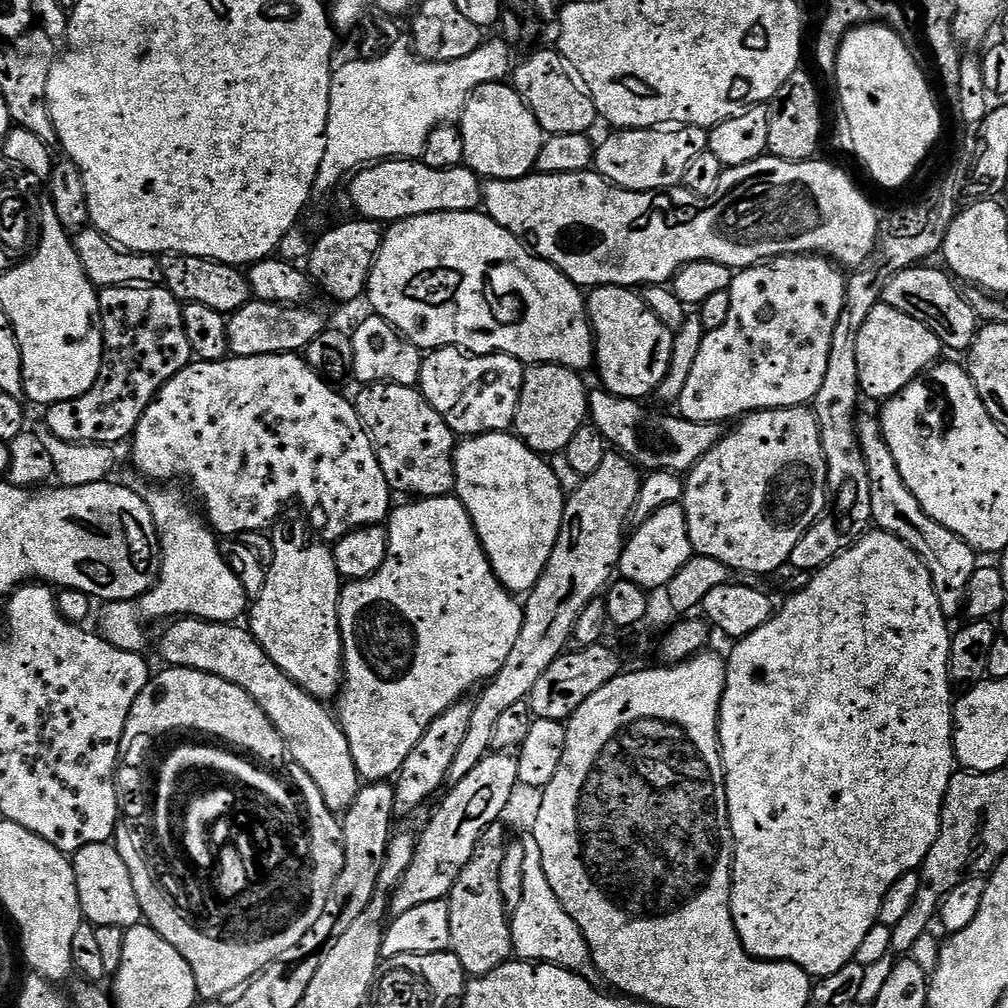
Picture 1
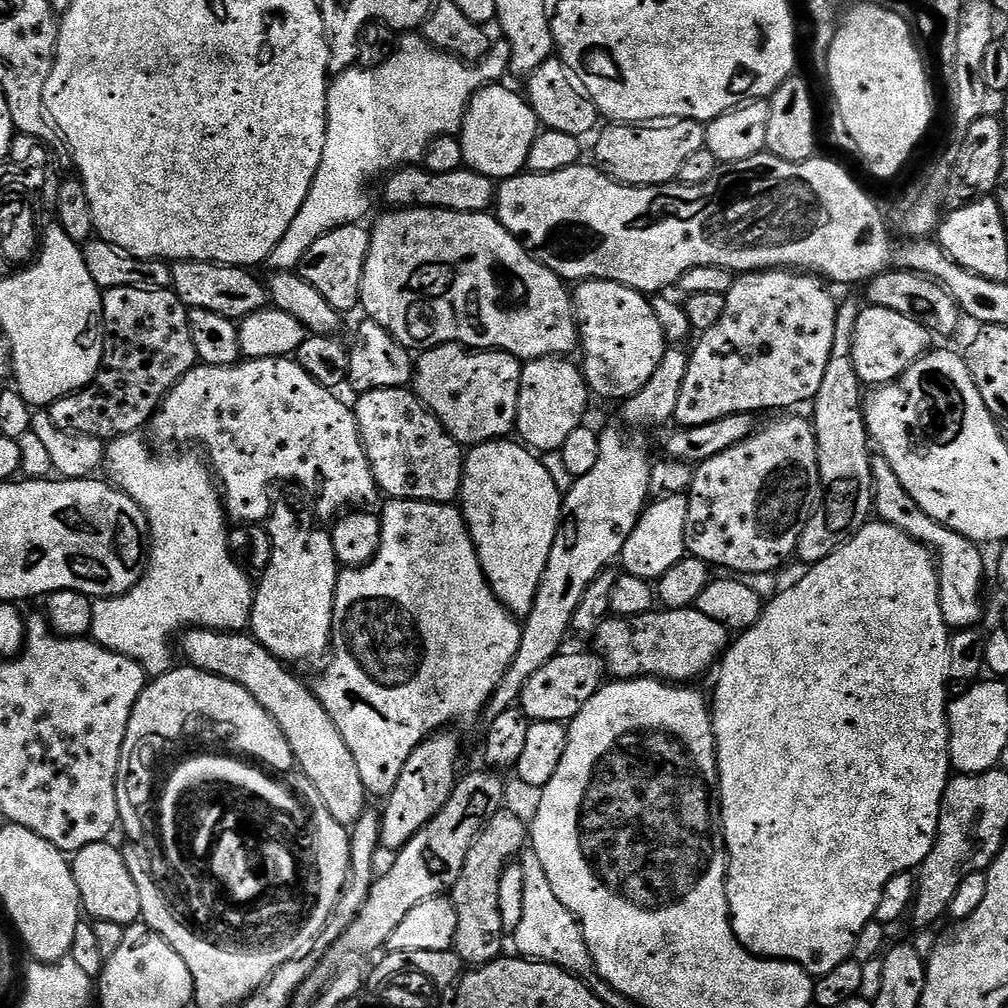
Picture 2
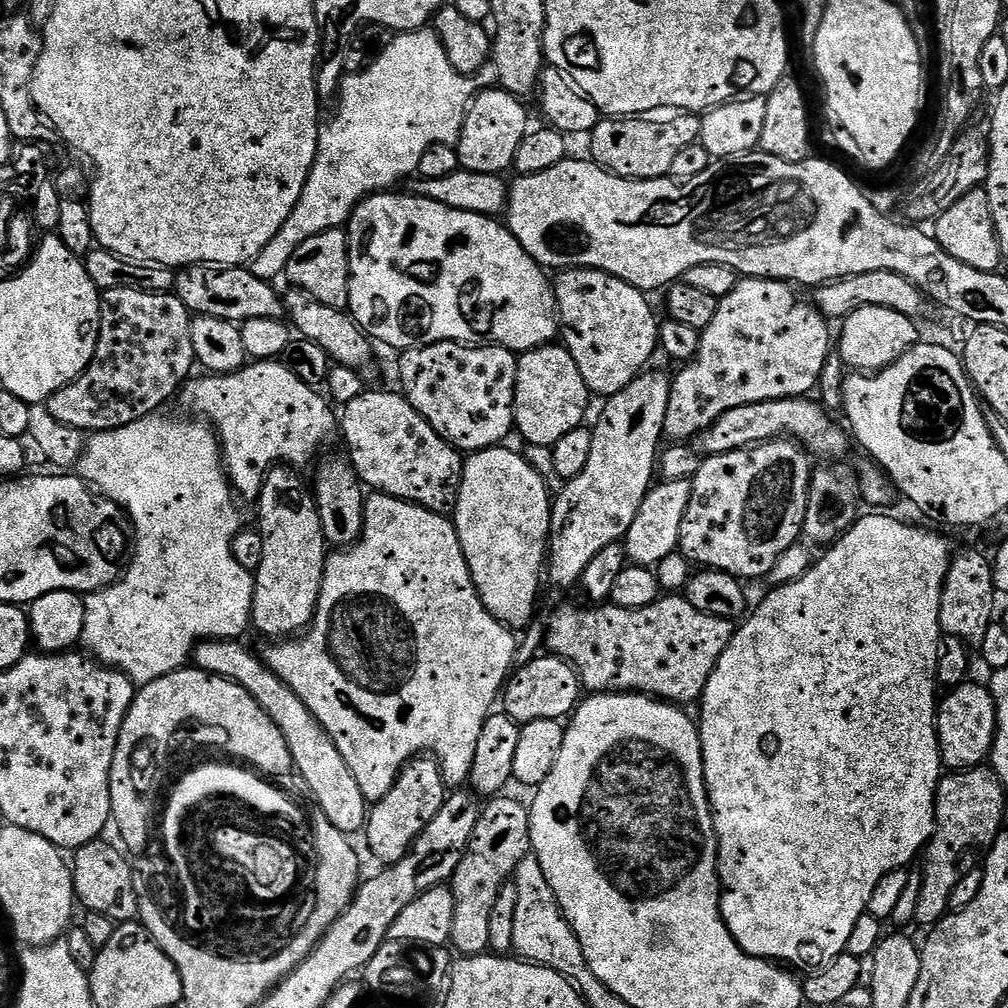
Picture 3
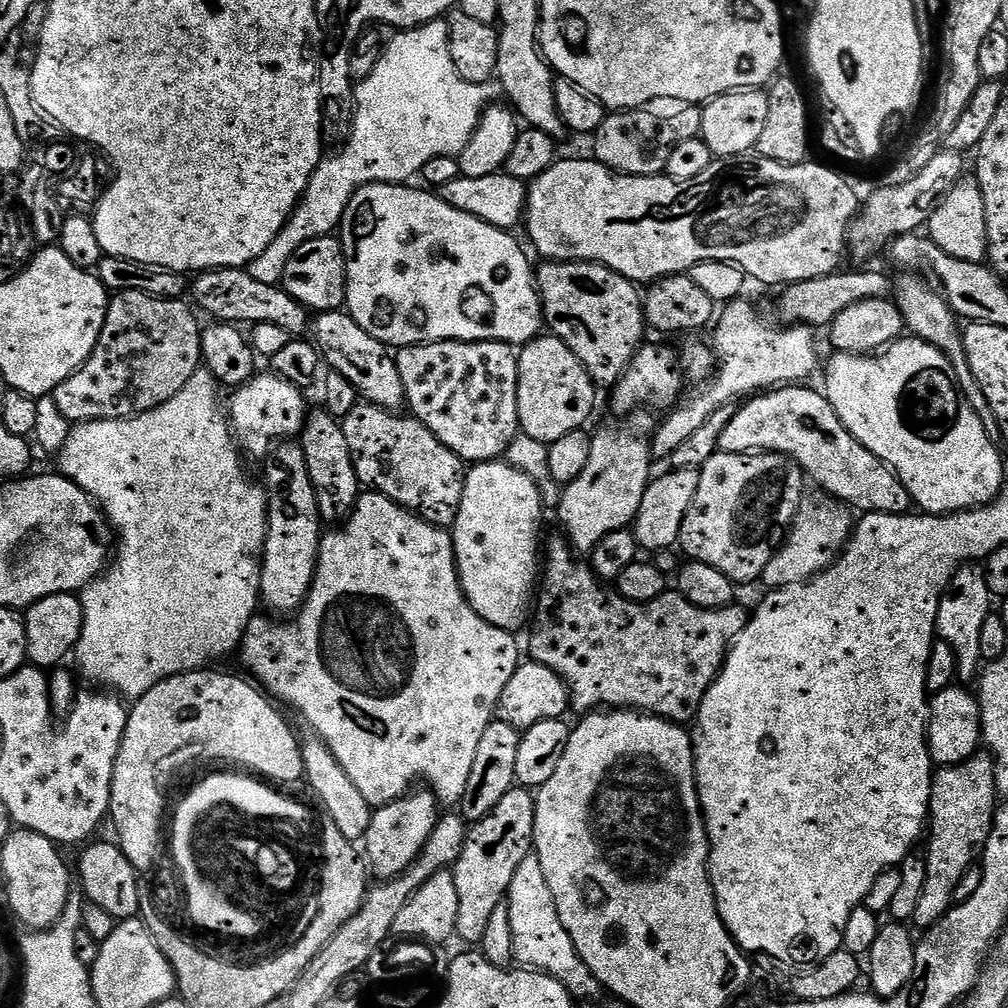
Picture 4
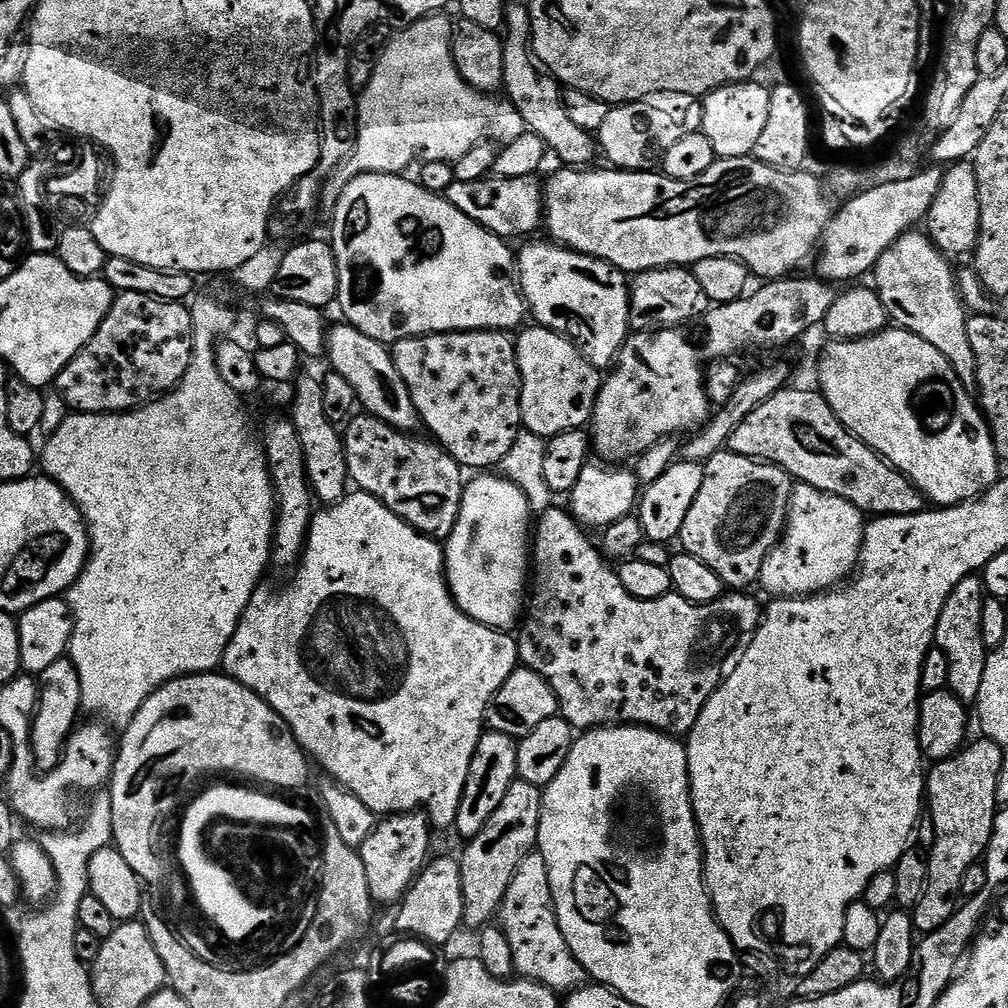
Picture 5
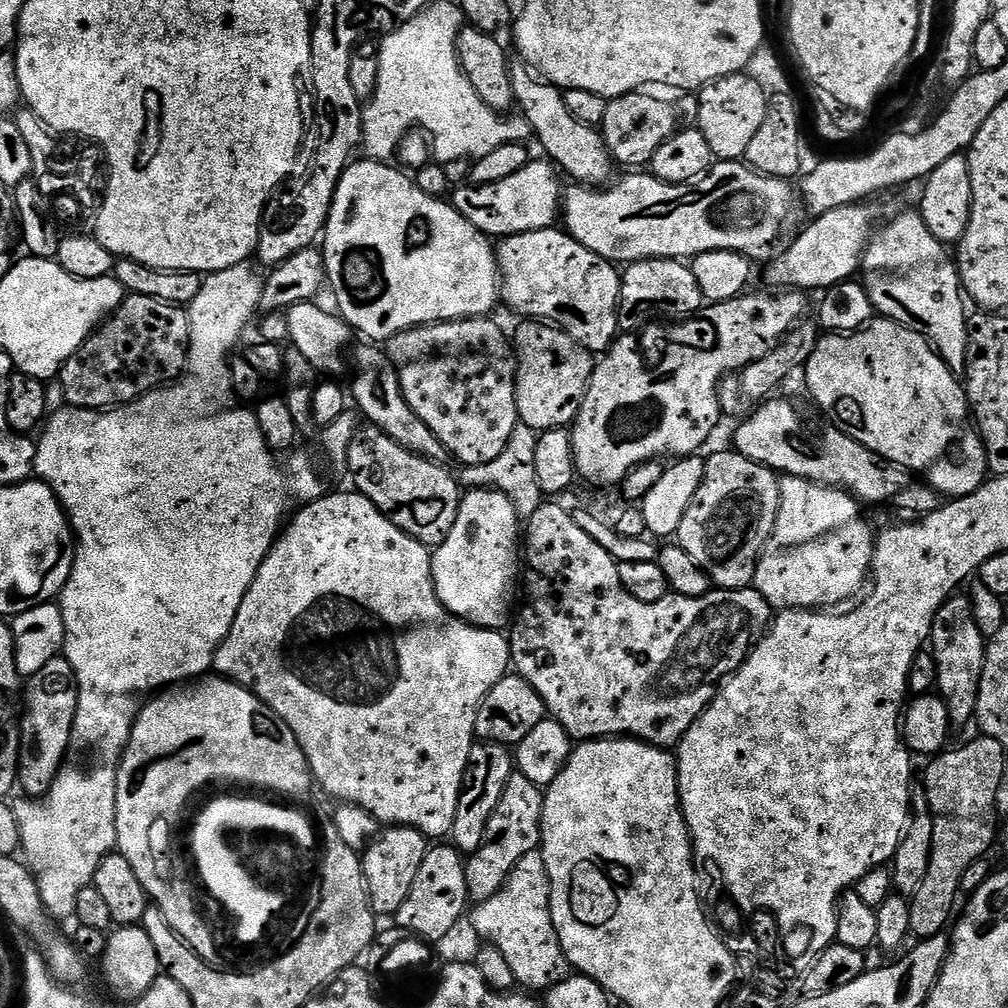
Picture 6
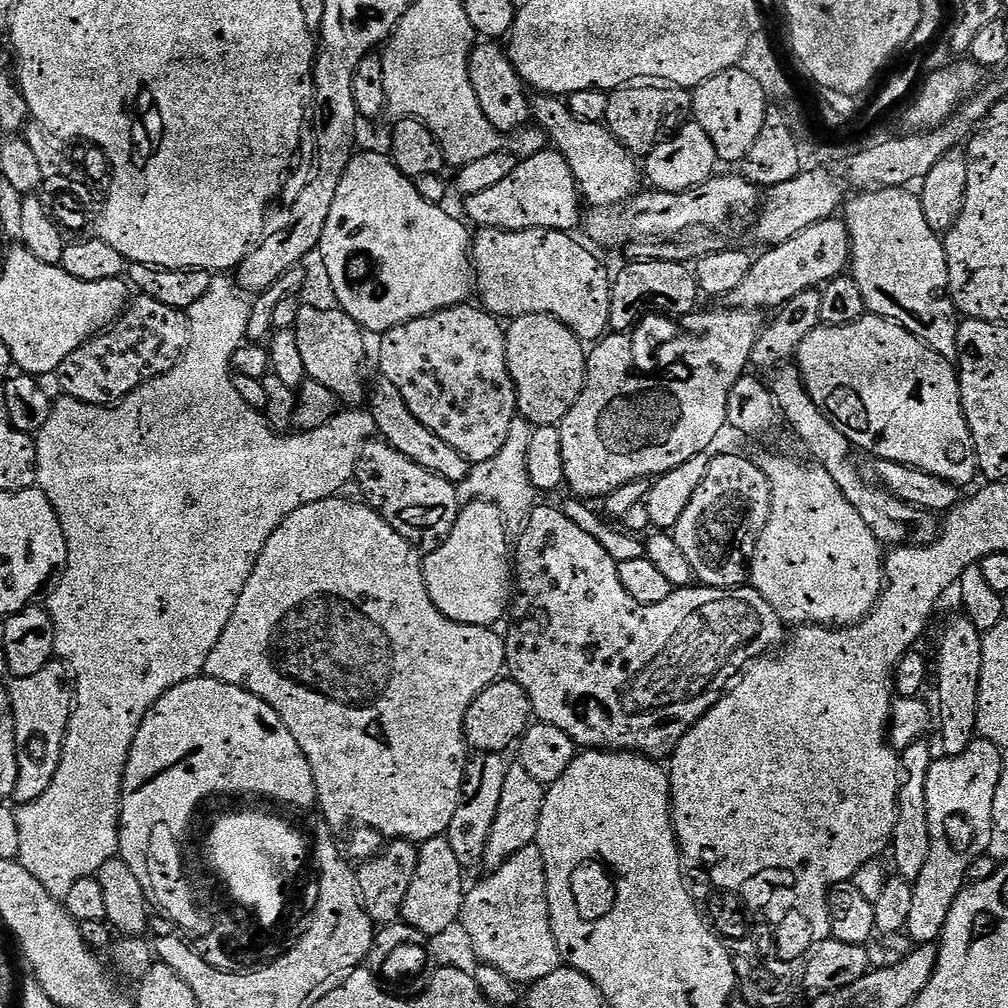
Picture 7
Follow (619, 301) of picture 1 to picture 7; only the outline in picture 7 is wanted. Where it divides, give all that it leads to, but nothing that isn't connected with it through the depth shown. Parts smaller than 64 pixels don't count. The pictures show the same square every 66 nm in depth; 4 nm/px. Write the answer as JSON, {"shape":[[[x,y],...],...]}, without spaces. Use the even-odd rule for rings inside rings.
{"shape":[[[481,228],[474,236],[474,288],[480,292],[479,303],[485,312],[492,313],[497,318],[515,318],[525,316],[526,314],[546,314],[558,318],[564,323],[581,342],[595,342],[609,331],[610,324],[610,300],[613,281],[610,279],[610,272],[604,269],[604,264],[591,252],[591,247],[583,248],[573,237],[566,232],[555,232],[549,228],[527,228],[526,230],[518,230],[517,232],[503,232],[500,228]]]}

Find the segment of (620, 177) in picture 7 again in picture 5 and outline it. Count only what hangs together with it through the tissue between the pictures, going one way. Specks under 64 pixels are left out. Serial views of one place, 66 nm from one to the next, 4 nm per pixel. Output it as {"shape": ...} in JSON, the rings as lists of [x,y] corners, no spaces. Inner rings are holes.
{"shape":[[[509,7],[506,31],[502,39],[504,41],[503,91],[508,92],[507,99],[516,107],[518,114],[522,114],[525,129],[538,134],[538,138],[542,138],[549,153],[561,160],[559,162],[561,165],[574,168],[591,165],[591,160],[598,156],[597,137],[582,130],[582,126],[577,126],[570,119],[570,114],[566,114],[561,85],[555,76],[542,71],[532,51],[532,13],[527,7]]]}

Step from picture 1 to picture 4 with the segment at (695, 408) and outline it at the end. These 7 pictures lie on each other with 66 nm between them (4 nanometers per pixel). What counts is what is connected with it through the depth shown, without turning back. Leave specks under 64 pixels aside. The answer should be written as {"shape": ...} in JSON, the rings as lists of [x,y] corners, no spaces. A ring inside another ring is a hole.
{"shape":[[[747,298],[733,300],[722,308],[716,328],[715,354],[718,364],[715,375],[688,401],[667,413],[664,425],[651,437],[652,454],[657,461],[667,461],[691,438],[723,404],[743,401],[765,390],[781,386],[796,386],[808,382],[820,364],[820,352],[816,349],[817,333],[807,326],[781,326],[771,324]],[[724,312],[724,317],[723,316]],[[721,319],[721,320],[720,320]],[[720,320],[720,325],[719,324]],[[780,327],[780,328],[779,328]],[[685,403],[685,404],[684,404]],[[684,404],[684,405],[683,405]]]}

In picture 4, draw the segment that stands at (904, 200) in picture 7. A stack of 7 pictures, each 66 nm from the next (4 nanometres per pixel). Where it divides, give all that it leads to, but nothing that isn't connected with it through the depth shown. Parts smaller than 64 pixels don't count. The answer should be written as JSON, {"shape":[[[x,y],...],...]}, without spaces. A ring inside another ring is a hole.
{"shape":[[[904,274],[901,276],[904,277],[900,281],[897,279],[894,284],[894,303],[902,314],[907,331],[915,334],[919,339],[924,340],[928,344],[933,344],[939,352],[943,352],[951,360],[954,367],[956,367],[960,386],[964,390],[964,397],[970,402],[970,406],[975,410],[975,413],[978,414],[979,421],[982,422],[987,436],[993,442],[1001,441],[1003,436],[1001,434],[1000,423],[994,414],[993,407],[990,406],[989,399],[984,395],[981,386],[979,386],[974,378],[974,374],[970,370],[970,362],[964,351],[962,328],[961,325],[956,325],[958,320],[953,313],[952,307],[950,307],[943,295],[923,275]]]}

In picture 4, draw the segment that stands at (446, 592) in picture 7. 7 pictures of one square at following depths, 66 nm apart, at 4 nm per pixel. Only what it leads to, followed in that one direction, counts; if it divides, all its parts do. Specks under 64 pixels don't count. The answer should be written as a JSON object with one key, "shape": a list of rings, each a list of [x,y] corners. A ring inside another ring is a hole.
{"shape":[[[503,459],[488,460],[467,469],[462,506],[450,531],[462,590],[470,606],[490,626],[516,634],[533,615],[538,569],[542,564],[540,523],[544,512],[546,506],[536,483]]]}

